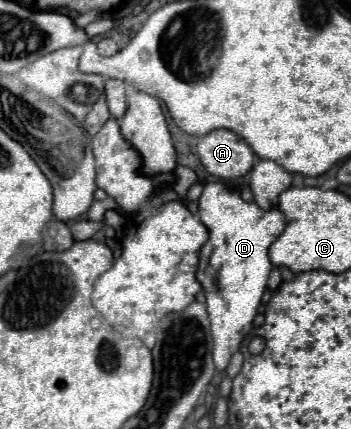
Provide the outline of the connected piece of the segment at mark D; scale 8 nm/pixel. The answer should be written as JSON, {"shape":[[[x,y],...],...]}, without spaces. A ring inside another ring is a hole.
{"shape":[[[222,183],[204,185],[198,201],[198,215],[210,237],[200,251],[196,279],[206,295],[206,311],[210,317],[213,339],[213,361],[218,371],[224,371],[230,357],[238,351],[242,339],[253,327],[268,275],[272,271],[268,249],[284,231],[286,221],[278,209],[264,211],[256,203],[246,203],[238,191],[230,191]]]}

